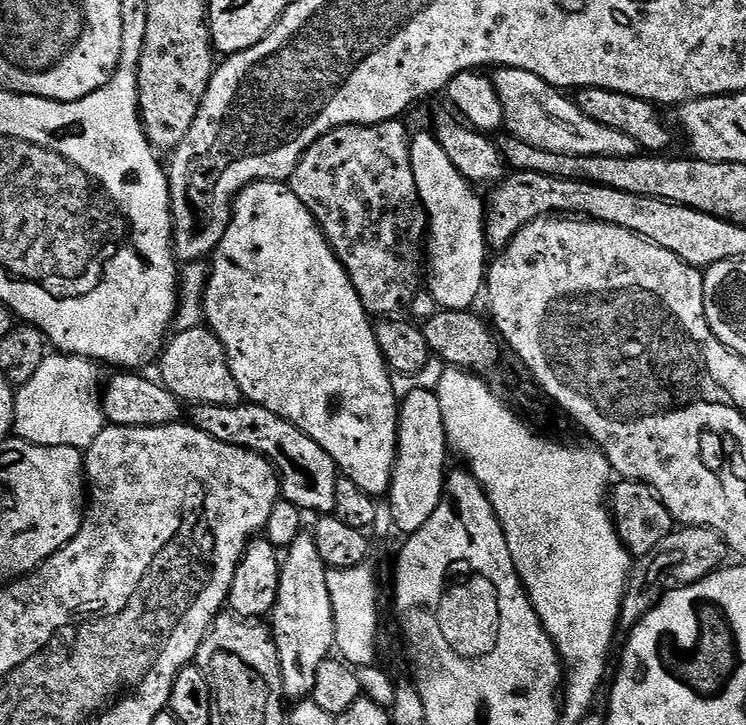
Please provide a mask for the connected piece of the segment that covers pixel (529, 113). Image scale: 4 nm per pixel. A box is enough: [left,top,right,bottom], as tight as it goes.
[491,68,638,156]

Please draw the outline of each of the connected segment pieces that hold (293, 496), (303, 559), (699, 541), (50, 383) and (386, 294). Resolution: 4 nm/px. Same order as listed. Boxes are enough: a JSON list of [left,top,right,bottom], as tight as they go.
[[191,402,342,513],[270,534,336,702],[619,527,730,630],[12,354,106,449],[290,120,428,318]]

